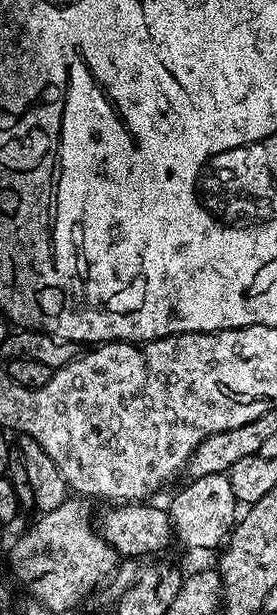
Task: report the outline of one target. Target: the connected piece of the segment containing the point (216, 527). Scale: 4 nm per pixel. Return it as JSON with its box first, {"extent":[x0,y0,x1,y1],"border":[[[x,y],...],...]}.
{"extent":[168,474,240,551],"border":[[[229,474],[190,479],[187,484],[187,487],[176,492],[174,500],[168,503],[170,525],[174,528],[177,542],[182,542],[186,547],[195,547],[198,551],[221,548],[240,511],[239,501],[232,493]]]}

